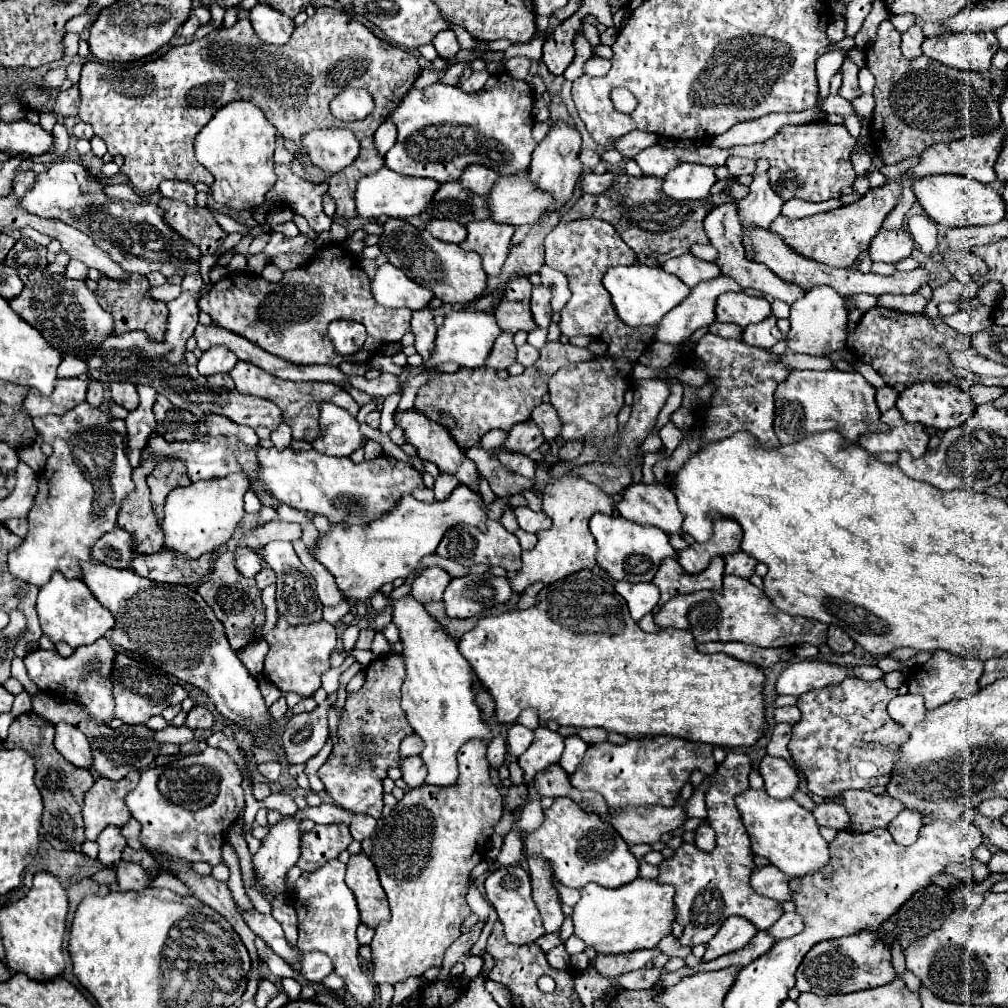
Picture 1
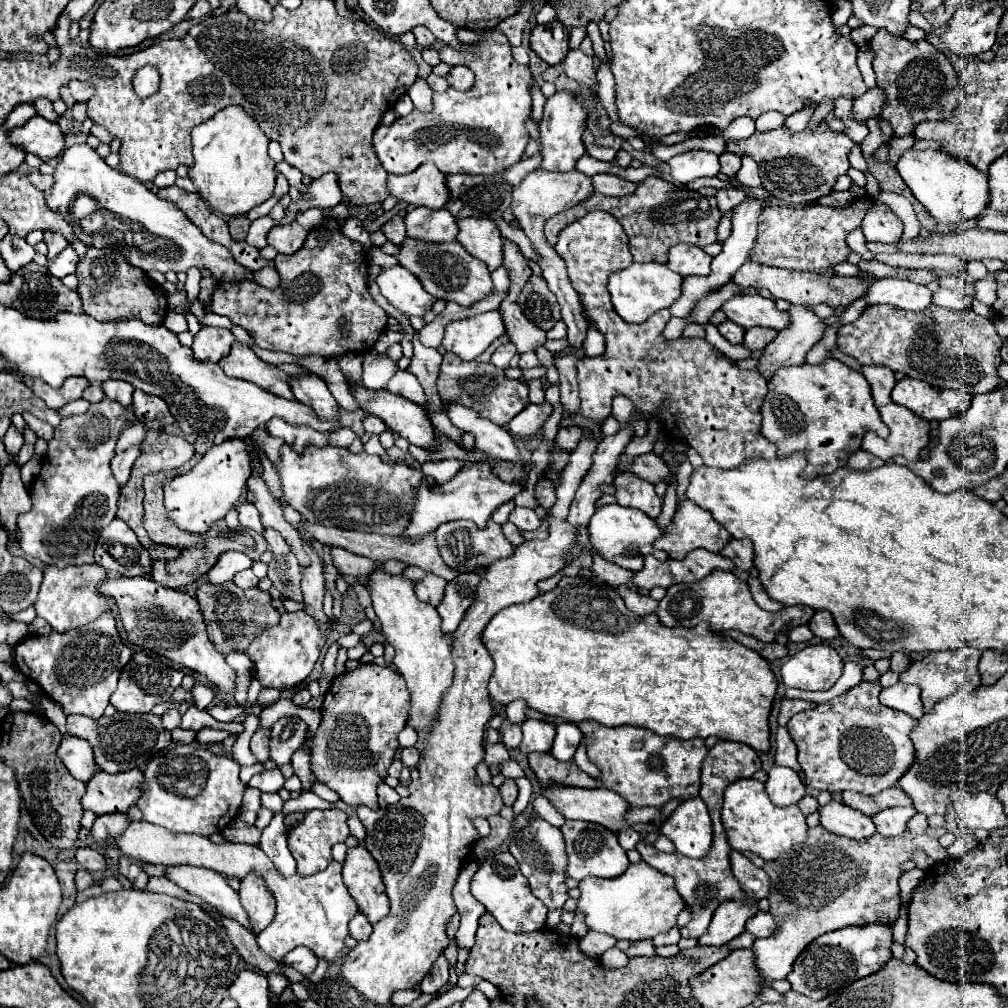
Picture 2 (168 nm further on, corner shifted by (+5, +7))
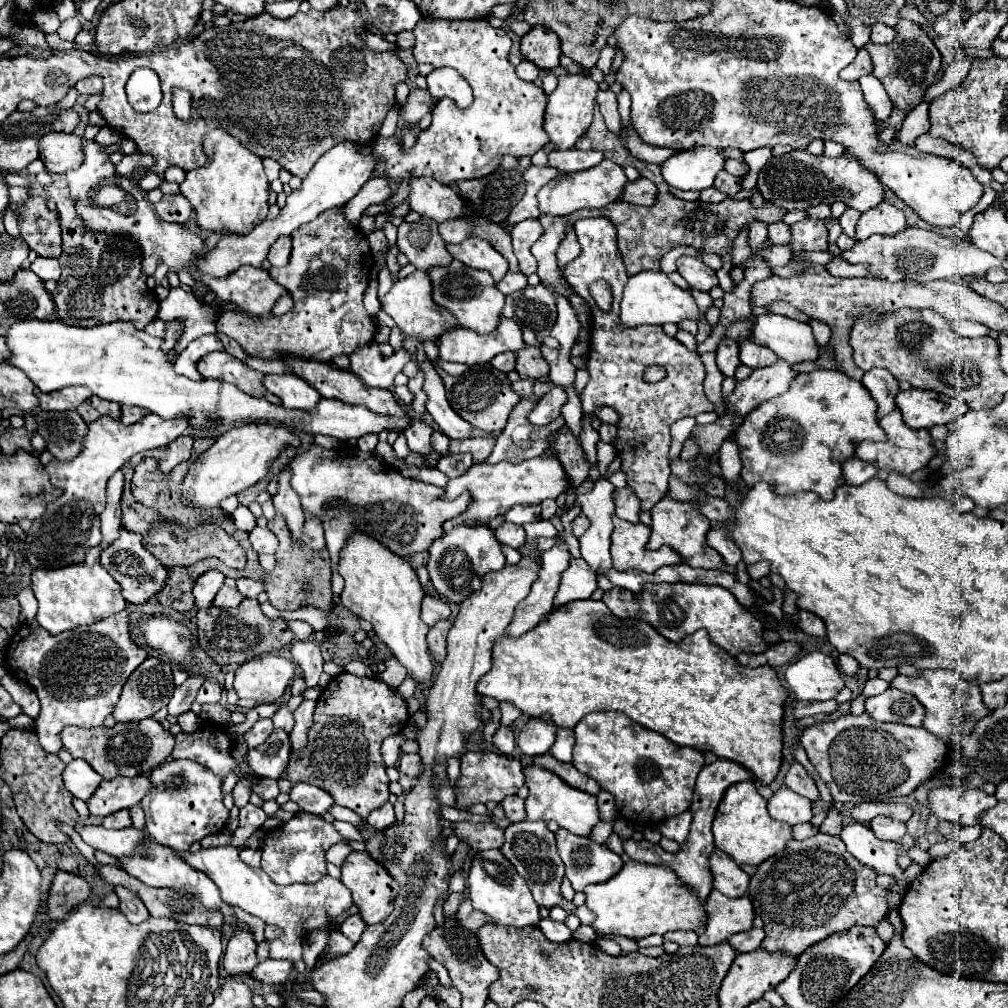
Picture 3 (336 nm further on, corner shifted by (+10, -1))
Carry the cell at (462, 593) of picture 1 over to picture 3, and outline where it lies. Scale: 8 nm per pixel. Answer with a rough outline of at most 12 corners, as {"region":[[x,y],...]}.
{"region":[[439,620],[427,634],[437,662],[445,658],[451,620]]}

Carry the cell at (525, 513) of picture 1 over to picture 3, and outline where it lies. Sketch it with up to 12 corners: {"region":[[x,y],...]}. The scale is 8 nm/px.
{"region":[[503,522],[495,532],[501,544],[525,544],[523,526]]}

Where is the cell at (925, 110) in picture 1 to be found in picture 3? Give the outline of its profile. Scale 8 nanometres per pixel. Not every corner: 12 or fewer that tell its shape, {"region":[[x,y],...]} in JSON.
{"region":[[901,18],[895,42],[867,44],[873,76],[911,112],[935,84],[941,54]]}

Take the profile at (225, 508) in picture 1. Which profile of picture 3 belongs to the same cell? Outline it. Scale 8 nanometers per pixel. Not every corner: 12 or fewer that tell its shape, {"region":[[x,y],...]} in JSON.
{"region":[[243,424],[189,468],[181,502],[211,512],[267,476],[283,426]]}

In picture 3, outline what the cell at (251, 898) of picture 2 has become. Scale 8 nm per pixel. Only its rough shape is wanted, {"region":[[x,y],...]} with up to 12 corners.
{"region":[[235,928],[223,956],[231,976],[257,966],[253,932]]}

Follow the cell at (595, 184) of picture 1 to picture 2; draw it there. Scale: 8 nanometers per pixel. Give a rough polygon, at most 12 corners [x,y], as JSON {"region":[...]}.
{"region":[[612,174],[592,176],[596,192],[628,196],[636,184]]}

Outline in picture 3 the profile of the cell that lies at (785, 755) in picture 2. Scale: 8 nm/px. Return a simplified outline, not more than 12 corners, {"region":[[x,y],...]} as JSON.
{"region":[[797,760],[791,762],[785,784],[809,800],[819,792],[813,778]]}

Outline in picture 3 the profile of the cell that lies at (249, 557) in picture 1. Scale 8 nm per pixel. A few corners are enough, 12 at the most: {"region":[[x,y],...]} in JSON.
{"region":[[209,570],[195,582],[195,604],[211,606],[225,582],[219,570]]}

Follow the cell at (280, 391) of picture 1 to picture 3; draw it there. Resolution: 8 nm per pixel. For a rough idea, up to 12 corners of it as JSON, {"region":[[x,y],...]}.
{"region":[[225,350],[197,364],[203,378],[231,382],[251,396],[279,404],[261,372]]}

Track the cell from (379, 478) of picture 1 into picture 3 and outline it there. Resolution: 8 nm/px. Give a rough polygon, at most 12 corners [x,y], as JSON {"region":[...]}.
{"region":[[311,444],[289,464],[325,526],[333,592],[347,538],[405,558],[443,534],[469,494],[403,478],[374,453]]}

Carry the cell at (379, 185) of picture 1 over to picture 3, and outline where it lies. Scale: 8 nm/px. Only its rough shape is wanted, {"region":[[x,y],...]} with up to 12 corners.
{"region":[[427,176],[409,180],[407,204],[435,222],[463,214],[455,188]]}

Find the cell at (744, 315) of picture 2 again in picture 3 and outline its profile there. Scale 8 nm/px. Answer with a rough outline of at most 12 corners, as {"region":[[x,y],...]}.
{"region":[[753,316],[749,340],[795,364],[819,356],[811,326]]}

